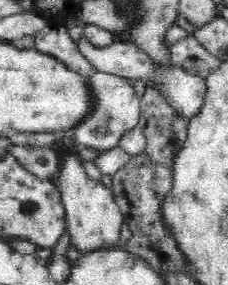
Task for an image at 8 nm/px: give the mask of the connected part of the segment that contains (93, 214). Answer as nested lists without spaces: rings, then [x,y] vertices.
[[[70,154],[60,164],[56,185],[65,206],[66,231],[69,233],[70,245],[81,255],[115,248],[120,243],[123,214],[114,200],[112,190],[100,180],[89,178],[85,174],[77,154]]]

